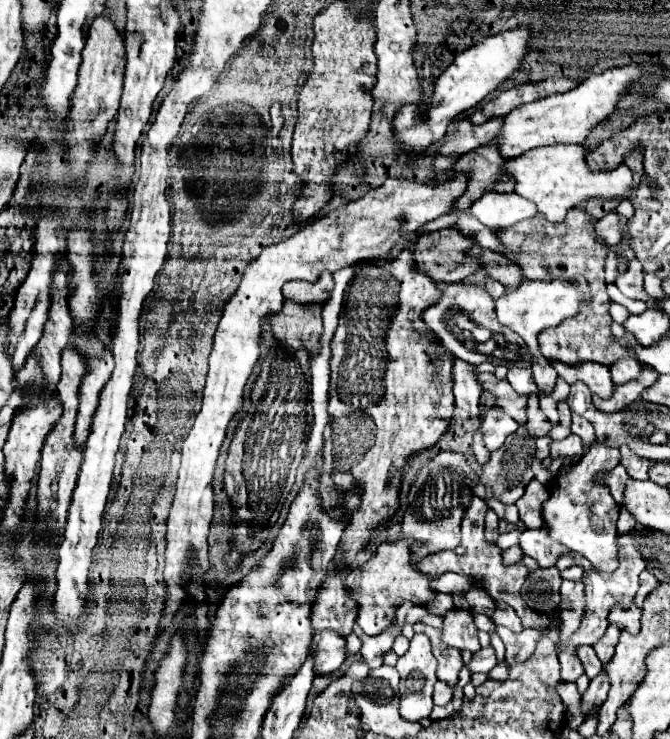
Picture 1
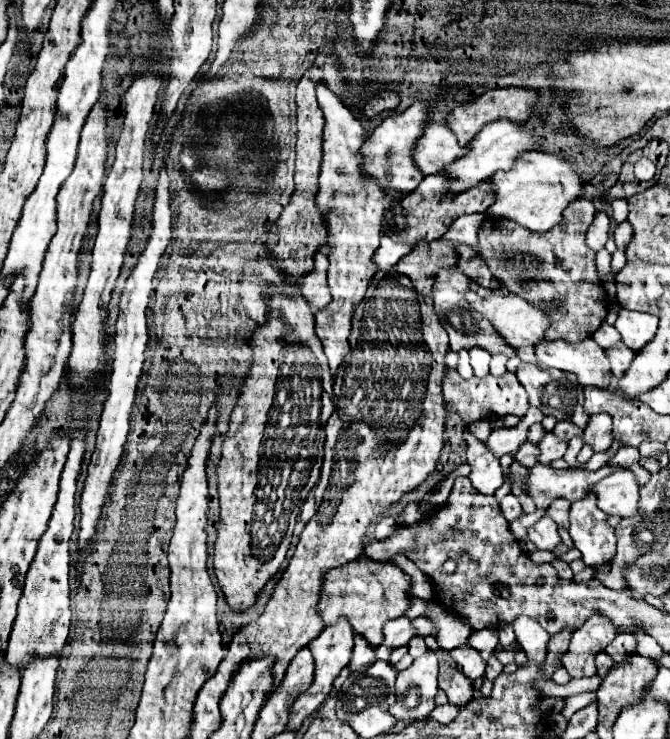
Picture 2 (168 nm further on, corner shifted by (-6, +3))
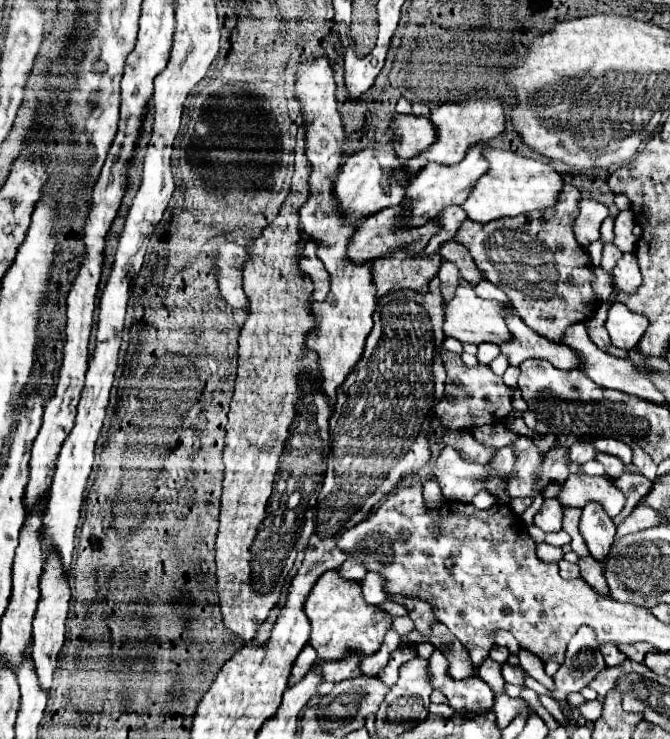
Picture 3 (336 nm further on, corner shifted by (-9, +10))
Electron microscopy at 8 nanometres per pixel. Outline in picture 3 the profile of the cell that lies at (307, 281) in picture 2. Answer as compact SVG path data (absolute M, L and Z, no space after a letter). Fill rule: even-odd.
M310 242L305 244L303 248L302 258L302 270L310 276L312 284L314 284L314 290L312 290L312 300L316 302L322 302L330 290L330 276L322 264L322 260L318 258L316 249L318 244L316 242ZM306 260L306 262L304 262Z

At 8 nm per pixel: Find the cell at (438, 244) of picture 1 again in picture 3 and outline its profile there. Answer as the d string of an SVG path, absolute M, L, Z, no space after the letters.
M394 252L390 258L382 258L382 260L374 260L372 264L372 282L376 284L376 296L382 298L394 290L414 290L420 294L428 292L428 282L438 274L442 258L438 254L432 254L428 258L420 258L420 256L406 256L406 252Z

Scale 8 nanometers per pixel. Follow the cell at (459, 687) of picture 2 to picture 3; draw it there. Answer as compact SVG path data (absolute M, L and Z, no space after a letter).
M434 652L428 664L428 670L432 672L432 688L446 696L446 702L454 714L474 716L492 710L494 692L480 676L474 674L460 682L450 680L450 676L446 676L446 658L442 652Z

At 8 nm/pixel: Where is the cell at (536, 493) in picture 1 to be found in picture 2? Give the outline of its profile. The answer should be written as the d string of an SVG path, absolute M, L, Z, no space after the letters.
M559 497L559 499L555 499L555 501L545 509L545 515L551 517L551 519L557 523L559 535L561 535L563 543L571 547L571 537L567 535L567 511L569 511L569 505L571 505L571 503L569 503L567 499Z

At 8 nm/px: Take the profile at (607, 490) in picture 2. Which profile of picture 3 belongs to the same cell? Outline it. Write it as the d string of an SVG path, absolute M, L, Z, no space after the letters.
M570 474L558 492L562 508L584 508L590 502L600 502L608 516L618 516L624 508L624 494L602 476L576 476Z

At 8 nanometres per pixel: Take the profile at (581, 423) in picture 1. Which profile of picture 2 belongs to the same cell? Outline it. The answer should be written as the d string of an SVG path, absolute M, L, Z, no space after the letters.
M597 413L589 415L589 421L583 429L583 441L593 447L593 451L605 451L611 447L611 415Z

